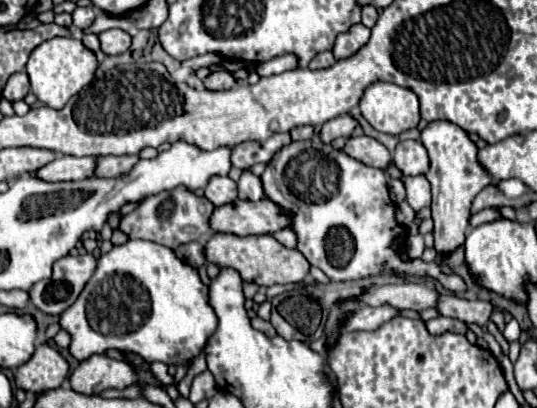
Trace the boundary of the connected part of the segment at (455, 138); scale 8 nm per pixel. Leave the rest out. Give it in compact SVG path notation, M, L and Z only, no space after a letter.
M432 121L426 129L420 131L420 141L428 151L430 169L426 179L432 185L432 221L434 221L434 249L438 251L438 259L446 253L454 251L464 243L466 229L470 227L470 205L472 199L490 185L492 177L484 171L484 167L476 159L476 145L468 139L466 131L450 121Z

